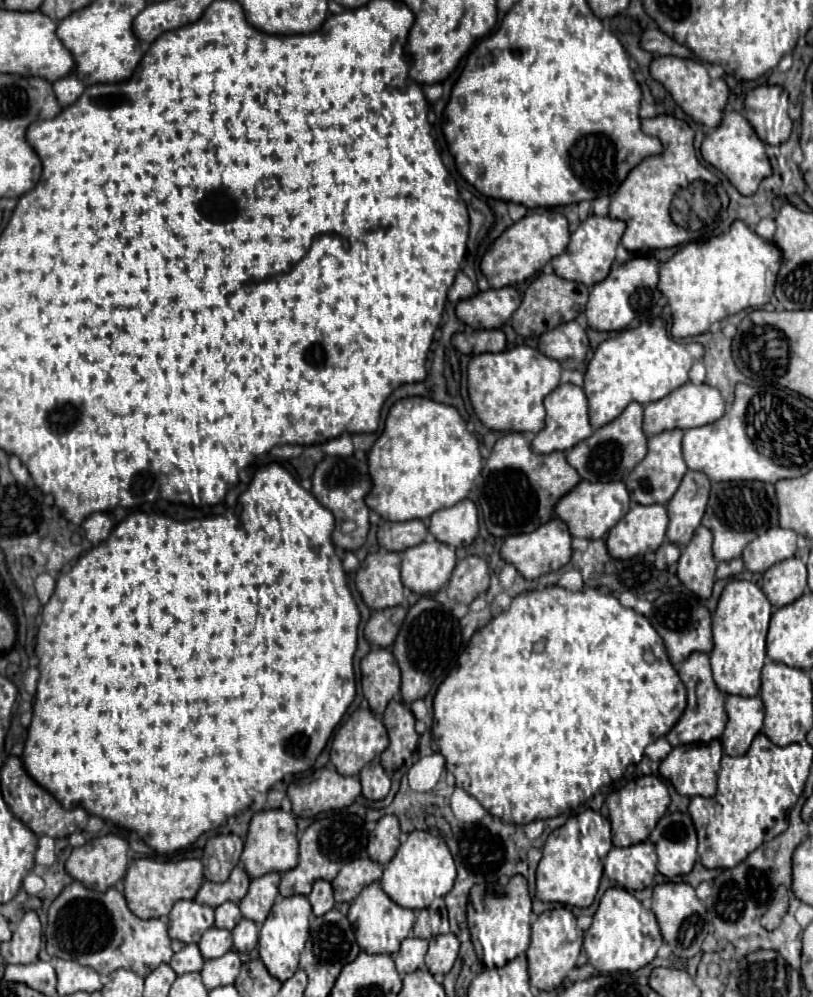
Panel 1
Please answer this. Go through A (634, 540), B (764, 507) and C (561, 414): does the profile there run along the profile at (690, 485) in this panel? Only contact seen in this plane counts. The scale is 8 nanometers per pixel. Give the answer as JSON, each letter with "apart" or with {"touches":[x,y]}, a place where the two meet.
{"A":{"touches":[668,522]},"B":{"touches":[706,503]},"C":"apart"}

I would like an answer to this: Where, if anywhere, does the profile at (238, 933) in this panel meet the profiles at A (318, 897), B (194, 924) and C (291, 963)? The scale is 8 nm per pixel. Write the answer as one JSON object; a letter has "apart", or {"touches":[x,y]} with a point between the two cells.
{"A":"apart","B":"apart","C":{"touches":[258,936]}}

